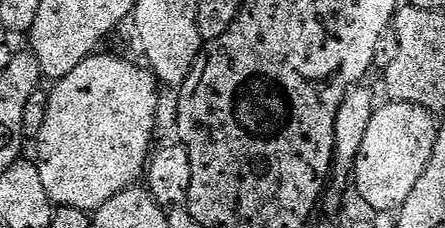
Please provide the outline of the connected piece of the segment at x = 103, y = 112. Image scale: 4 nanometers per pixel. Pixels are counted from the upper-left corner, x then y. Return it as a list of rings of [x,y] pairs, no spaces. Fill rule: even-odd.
[[[96,52],[90,58],[86,58],[81,64],[77,64],[77,68],[73,68],[73,72],[69,72],[69,76],[58,79],[54,83],[55,86],[51,90],[51,95],[47,98],[47,111],[43,114],[43,123],[39,126],[39,158],[37,157],[37,165],[41,172],[41,184],[45,184],[45,192],[51,197],[55,206],[68,206],[69,208],[81,208],[88,212],[94,212],[109,200],[113,200],[113,196],[117,196],[122,190],[130,190],[144,177],[145,171],[149,165],[149,159],[153,153],[153,145],[151,141],[155,138],[155,117],[159,114],[159,90],[161,91],[161,83],[158,78],[151,72],[146,65],[138,66],[135,62],[126,62],[123,58],[114,58],[111,54],[103,54],[104,52]]]

